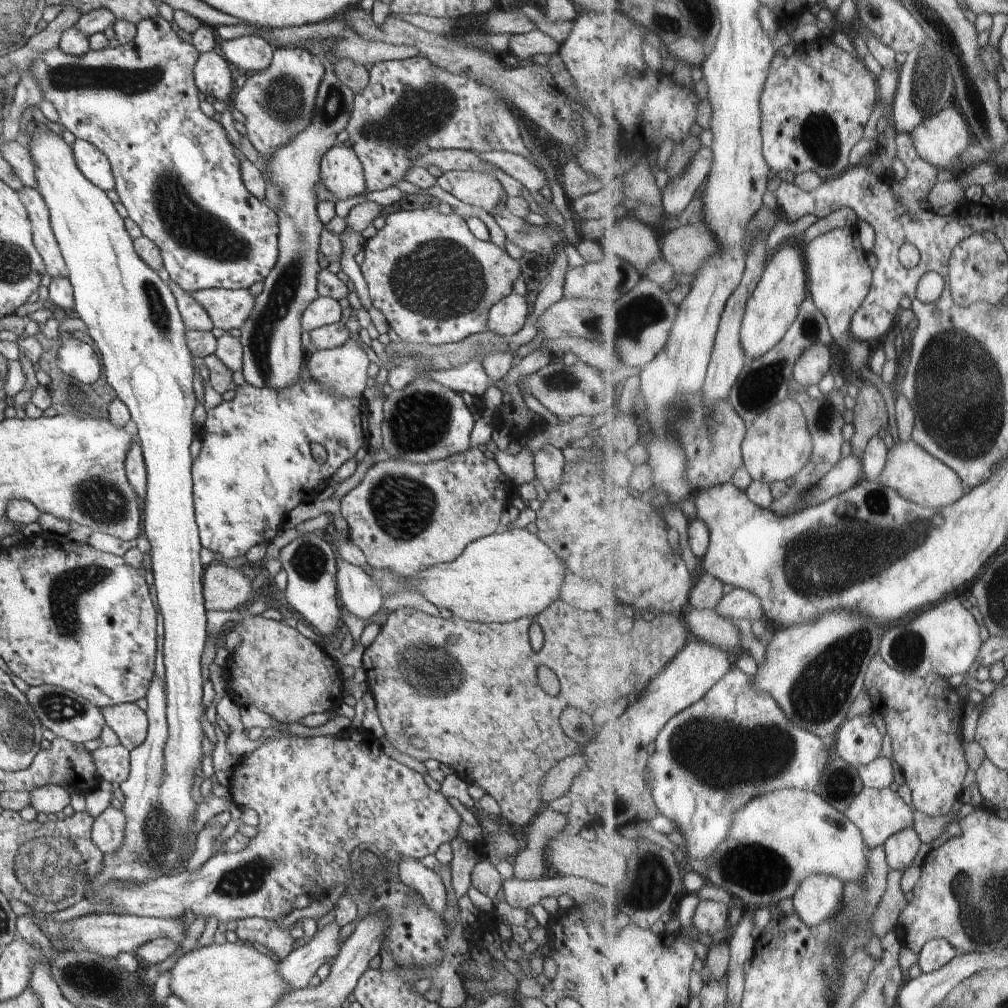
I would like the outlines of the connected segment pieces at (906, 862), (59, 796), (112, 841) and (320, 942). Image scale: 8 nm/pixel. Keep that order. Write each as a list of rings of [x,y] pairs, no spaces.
[[[908,828],[903,832],[898,832],[887,840],[886,848],[889,854],[889,861],[893,869],[907,870],[912,862],[918,858],[922,846],[924,846],[922,836],[915,828]]]
[[[48,785],[36,788],[30,792],[30,805],[37,813],[55,817],[62,812],[70,802],[71,788],[64,789],[62,785]]]
[[[114,807],[104,810],[95,818],[91,828],[91,840],[103,854],[112,854],[122,846],[126,832],[126,816]]]
[[[336,922],[326,924],[306,945],[299,943],[295,949],[278,962],[280,978],[294,989],[309,986],[309,979],[325,963],[333,963],[340,954],[346,938],[340,936],[342,926]]]

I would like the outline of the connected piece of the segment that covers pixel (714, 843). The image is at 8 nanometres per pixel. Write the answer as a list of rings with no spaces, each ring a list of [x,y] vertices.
[[[737,667],[732,672],[729,672],[716,687],[712,688],[700,702],[688,707],[684,712],[675,716],[658,737],[656,745],[656,752],[651,758],[650,764],[650,769],[654,775],[653,781],[650,783],[651,789],[658,801],[658,806],[662,809],[662,814],[676,822],[676,826],[682,830],[685,836],[685,848],[690,861],[689,867],[696,868],[704,876],[707,876],[707,870],[709,869],[709,862],[707,860],[714,854],[715,850],[718,850],[722,846],[722,843],[725,843],[729,839],[730,833],[733,831],[734,823],[736,823],[735,816],[742,807],[748,805],[757,796],[766,795],[769,792],[779,791],[785,788],[816,790],[818,784],[824,779],[824,768],[828,766],[830,756],[832,756],[832,752],[828,750],[828,744],[826,744],[824,737],[796,724],[786,714],[783,706],[775,699],[775,696],[772,696],[770,693],[760,693],[755,689],[754,675],[746,674],[744,670],[740,670]]]

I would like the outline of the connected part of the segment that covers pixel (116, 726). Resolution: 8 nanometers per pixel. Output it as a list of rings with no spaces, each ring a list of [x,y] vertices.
[[[118,704],[101,710],[106,725],[114,731],[121,746],[132,751],[146,740],[148,718],[138,704]]]

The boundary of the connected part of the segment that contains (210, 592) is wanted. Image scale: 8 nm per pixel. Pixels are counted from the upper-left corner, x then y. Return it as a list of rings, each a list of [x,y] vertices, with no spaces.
[[[215,562],[205,568],[203,578],[206,611],[233,611],[250,605],[252,595],[257,597],[253,582],[230,563]]]

